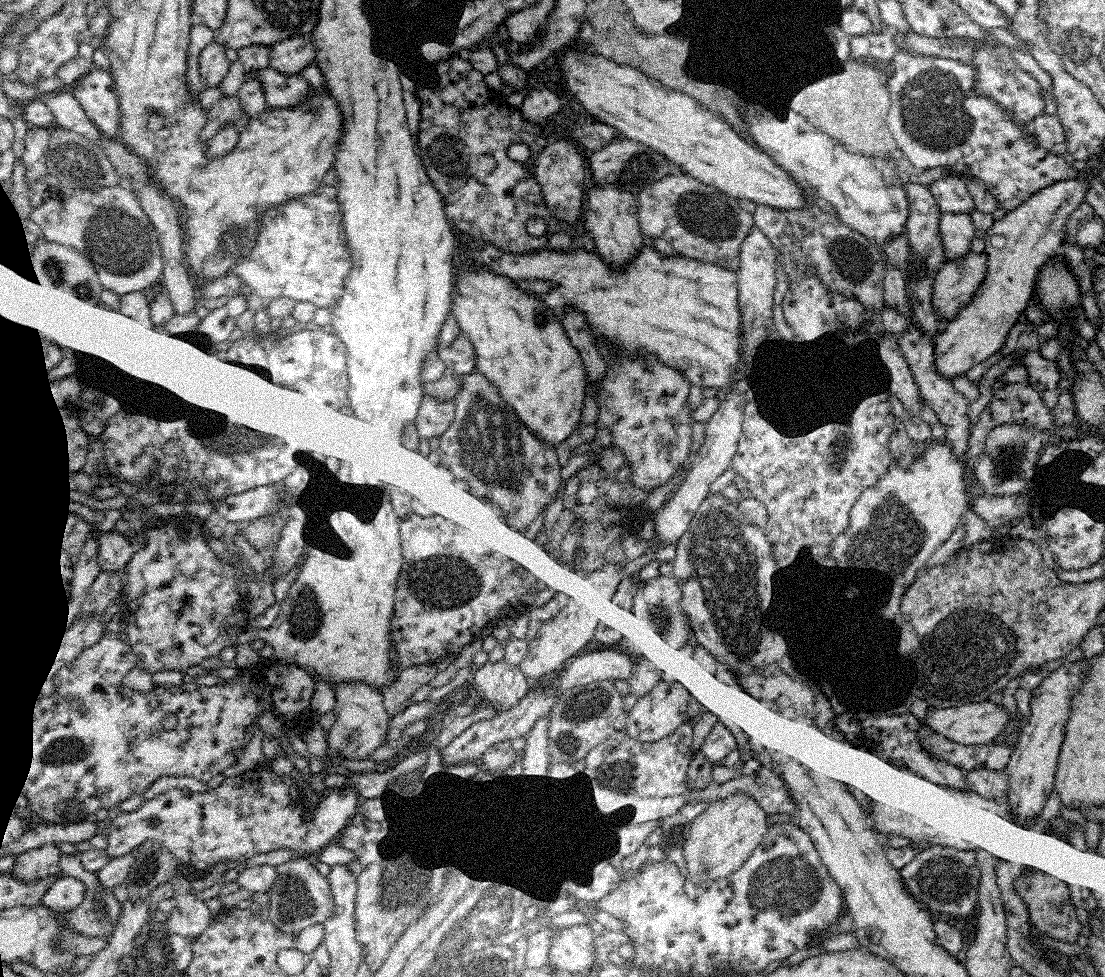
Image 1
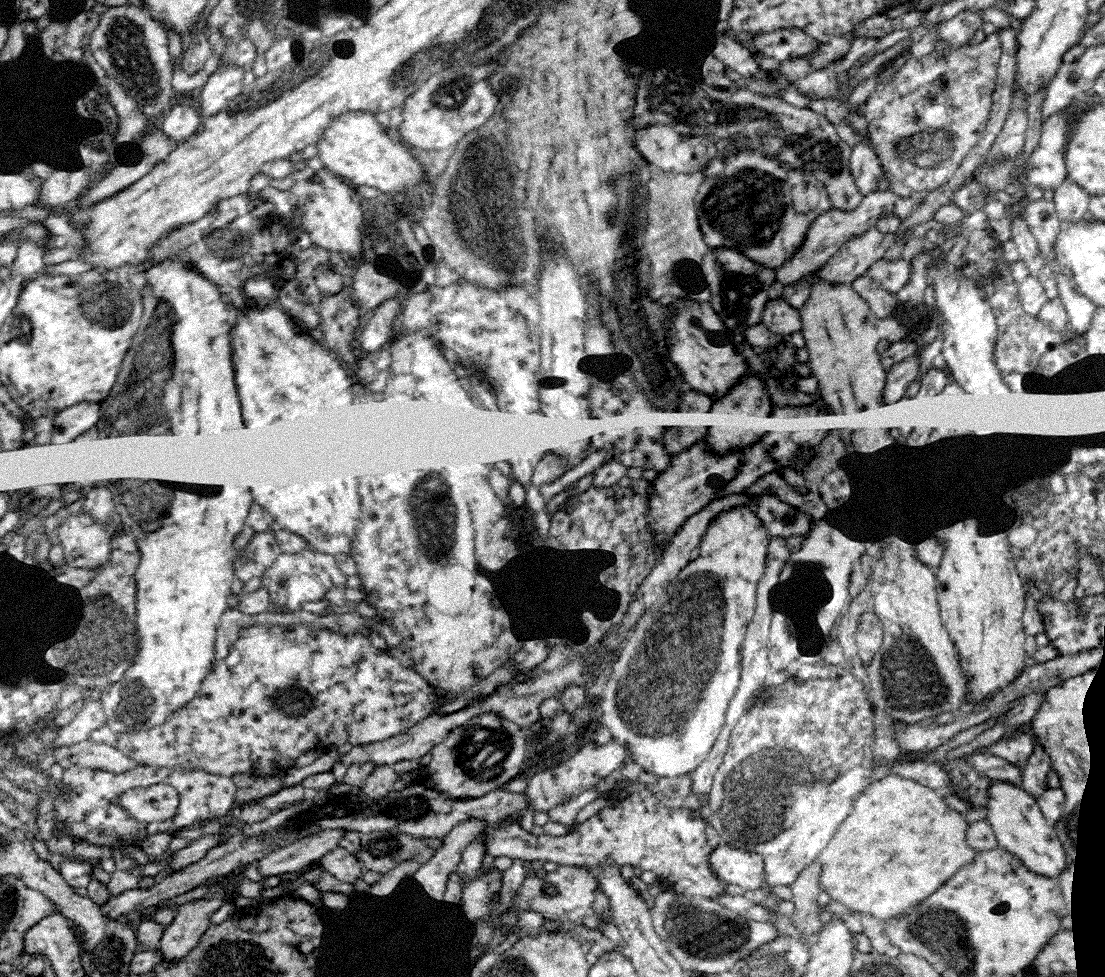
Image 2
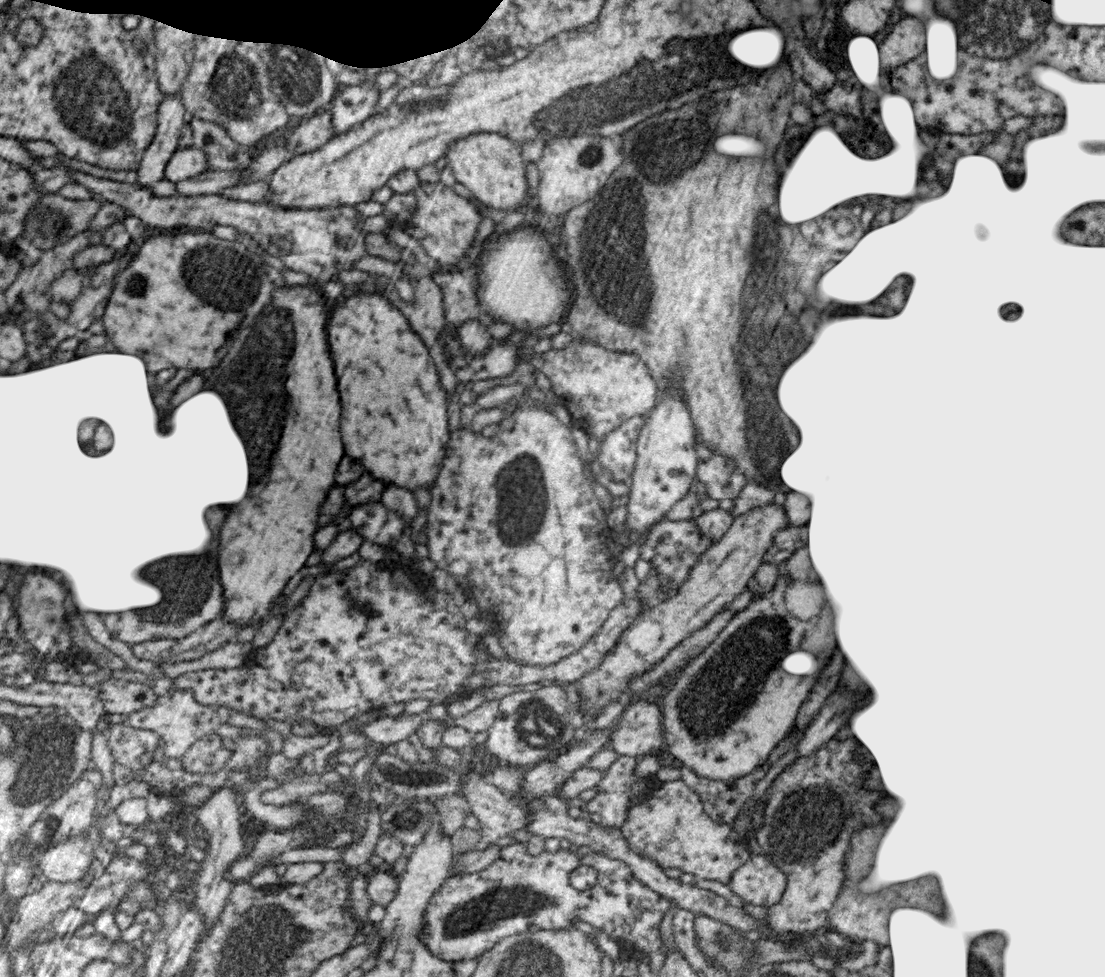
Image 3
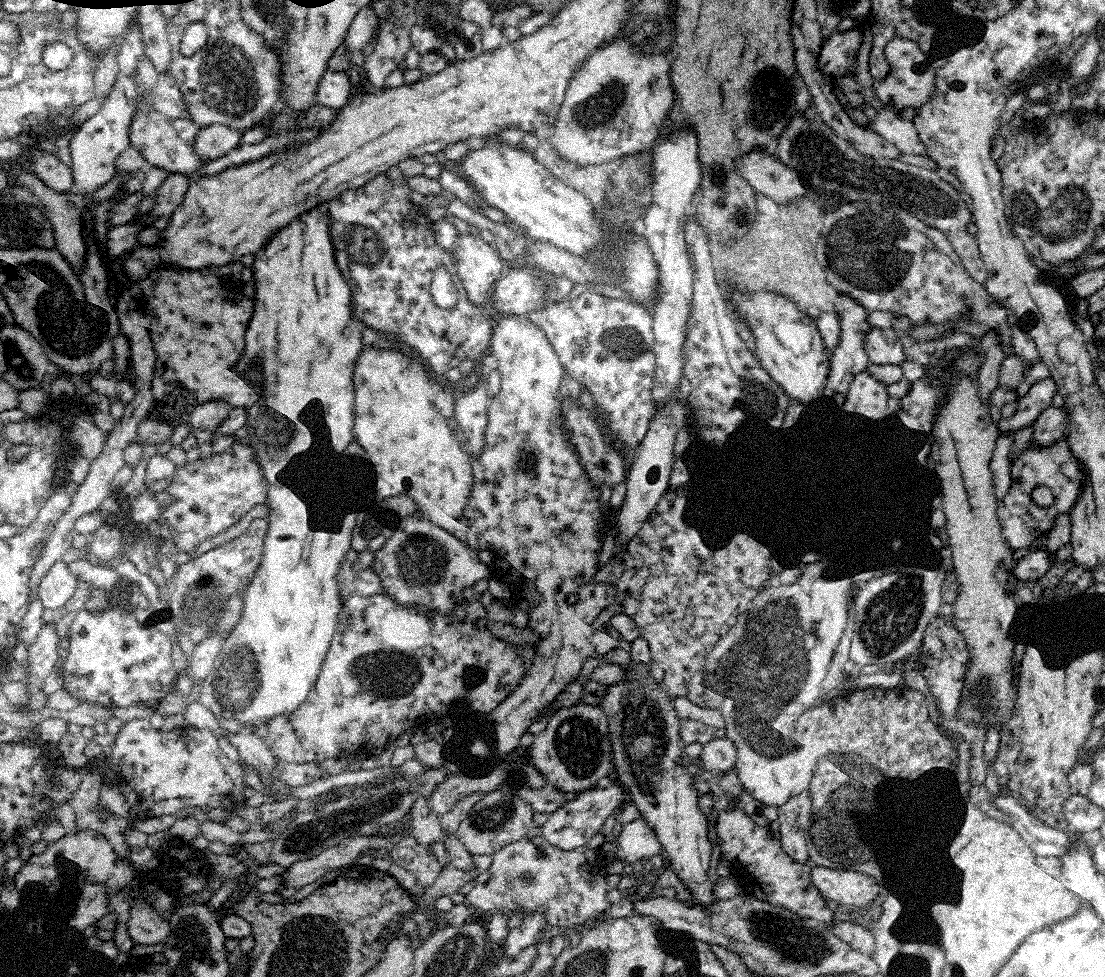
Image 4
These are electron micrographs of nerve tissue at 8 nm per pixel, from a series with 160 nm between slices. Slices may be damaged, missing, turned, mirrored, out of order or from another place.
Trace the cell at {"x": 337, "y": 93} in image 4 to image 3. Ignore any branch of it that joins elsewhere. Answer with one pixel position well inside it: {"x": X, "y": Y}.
{"x": 313, "y": 134}

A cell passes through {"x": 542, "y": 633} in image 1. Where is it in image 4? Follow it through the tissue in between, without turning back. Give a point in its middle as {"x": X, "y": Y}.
{"x": 536, "y": 525}

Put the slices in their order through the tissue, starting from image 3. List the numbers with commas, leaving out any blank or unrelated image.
3, 2, 4, 1

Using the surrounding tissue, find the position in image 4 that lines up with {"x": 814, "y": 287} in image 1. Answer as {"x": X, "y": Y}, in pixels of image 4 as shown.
{"x": 719, "y": 422}

